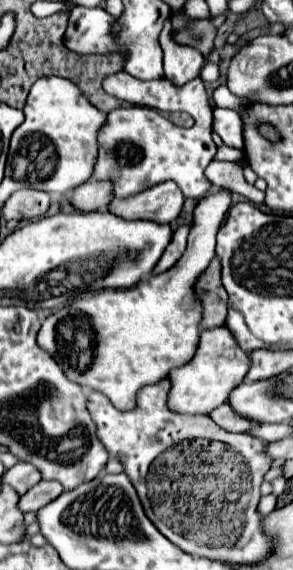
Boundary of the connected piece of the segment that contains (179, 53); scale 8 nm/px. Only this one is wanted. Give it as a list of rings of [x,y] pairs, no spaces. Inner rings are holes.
[[[167,19],[160,33],[160,46],[164,50],[164,76],[174,82],[174,86],[184,86],[200,76],[204,56],[196,48],[172,42],[170,23],[170,19]]]

